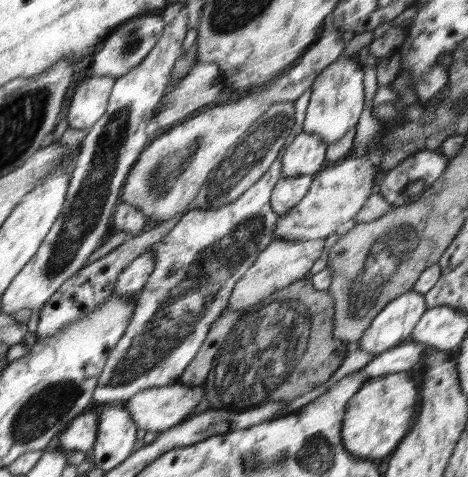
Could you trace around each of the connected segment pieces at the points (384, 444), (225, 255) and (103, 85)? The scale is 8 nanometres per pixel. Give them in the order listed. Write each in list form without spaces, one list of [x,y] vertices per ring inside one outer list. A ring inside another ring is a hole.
[[[409,370],[404,372],[394,372],[366,381],[360,387],[360,390],[348,400],[346,404],[346,414],[343,416],[342,424],[342,442],[347,452],[365,458],[366,460],[381,460],[384,456],[388,456],[399,446],[399,442],[411,431],[412,418],[416,412],[416,404],[418,404],[418,380],[416,376]]]
[[[283,149],[266,173],[262,174],[262,178],[232,204],[216,210],[208,208],[189,211],[160,242],[150,247],[155,254],[155,270],[137,296],[137,308],[131,324],[127,325],[123,338],[107,358],[106,367],[99,376],[98,388],[95,389],[95,397],[92,399],[94,405],[103,405],[114,400],[128,401],[141,390],[180,383],[187,366],[202,348],[211,326],[227,308],[235,286],[258,260],[259,254],[274,240],[273,232],[279,216],[272,211],[270,199],[281,178],[284,152]]]
[[[91,75],[76,87],[66,116],[70,128],[88,130],[105,113],[114,86],[113,76]]]

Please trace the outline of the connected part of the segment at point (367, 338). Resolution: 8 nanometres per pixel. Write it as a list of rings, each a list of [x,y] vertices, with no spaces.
[[[409,291],[379,312],[375,320],[359,338],[360,350],[376,355],[394,349],[410,338],[420,317],[427,312],[426,296]]]

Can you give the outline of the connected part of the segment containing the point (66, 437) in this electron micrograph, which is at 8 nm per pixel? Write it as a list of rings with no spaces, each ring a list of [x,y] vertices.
[[[96,413],[81,414],[67,430],[64,430],[64,434],[60,435],[55,446],[64,452],[90,450],[95,446],[99,421],[99,415]]]

